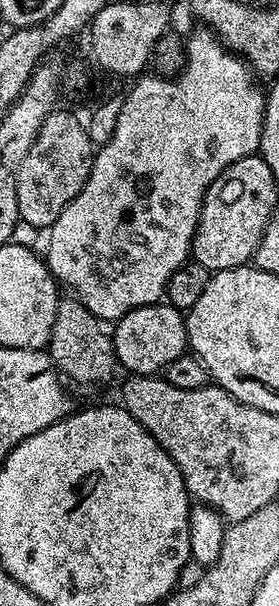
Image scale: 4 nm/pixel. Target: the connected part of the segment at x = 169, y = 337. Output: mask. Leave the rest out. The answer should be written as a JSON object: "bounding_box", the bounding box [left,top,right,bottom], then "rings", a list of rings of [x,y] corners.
{"bounding_box":[112,303,187,375],"rings":[[[159,303],[156,305],[145,305],[139,309],[128,311],[128,315],[124,315],[112,329],[114,340],[114,351],[117,357],[117,364],[126,368],[125,371],[130,375],[158,375],[168,367],[168,363],[172,363],[172,359],[176,359],[180,354],[187,352],[186,340],[186,319],[183,310],[174,308],[169,303]]]}

